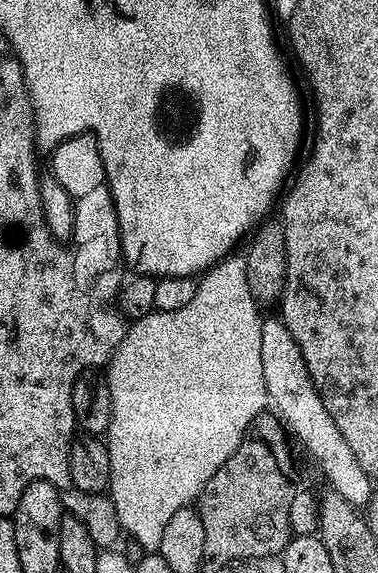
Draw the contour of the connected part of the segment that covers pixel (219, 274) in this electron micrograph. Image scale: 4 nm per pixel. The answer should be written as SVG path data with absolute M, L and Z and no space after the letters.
M229 256L217 262L196 282L196 295L194 300L190 300L190 304L186 304L186 308L178 312L154 309L151 313L135 319L125 329L122 344L118 344L106 367L112 405L110 424L106 431L106 445L110 456L110 480L107 493L112 499L114 508L118 508L121 531L129 539L136 541L146 552L159 551L162 544L162 531L166 528L166 523L170 521L170 516L174 516L174 512L178 512L183 506L192 506L199 499L210 476L214 476L214 472L218 472L218 468L222 468L222 464L226 464L226 460L234 456L234 452L244 443L246 435L251 431L248 429L254 426L261 414L265 413L270 402L262 372L262 314L259 314L256 298L250 292L245 259L236 257Z

